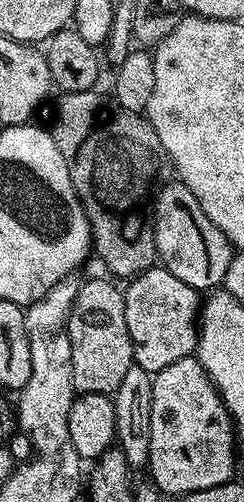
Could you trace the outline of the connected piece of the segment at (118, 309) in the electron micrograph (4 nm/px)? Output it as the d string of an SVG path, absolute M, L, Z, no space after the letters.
M110 279L79 284L79 293L69 314L67 333L73 354L73 386L76 393L105 392L113 394L125 379L135 355L125 326L124 289Z

